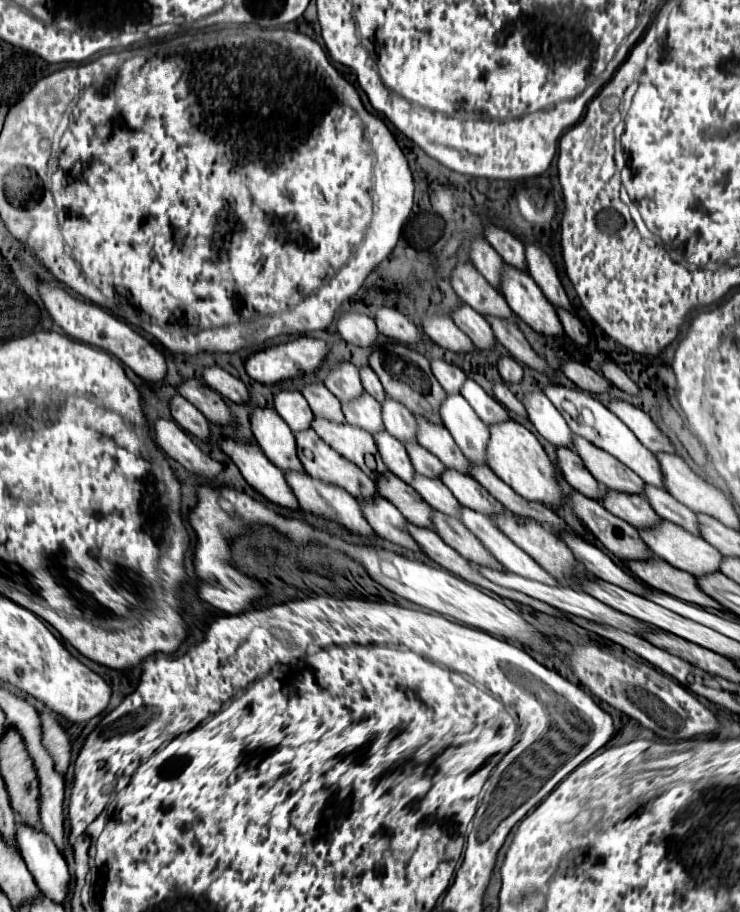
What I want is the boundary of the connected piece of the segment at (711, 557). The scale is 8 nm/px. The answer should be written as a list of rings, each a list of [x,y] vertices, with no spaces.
[[[661,521],[653,529],[641,529],[639,535],[659,559],[681,571],[695,577],[719,571],[719,559],[723,559],[723,555],[705,539],[687,533],[671,521]]]

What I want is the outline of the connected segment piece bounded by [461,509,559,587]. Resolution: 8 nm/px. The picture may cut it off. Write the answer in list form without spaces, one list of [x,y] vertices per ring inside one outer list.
[[[463,509],[461,521],[471,533],[479,537],[479,541],[495,555],[495,559],[507,571],[553,587],[559,585],[555,577],[551,577],[543,567],[539,567],[539,563],[535,563],[525,551],[521,551],[511,539],[507,539],[507,535],[503,535],[499,527],[495,527],[495,523],[491,523],[491,519],[487,519],[485,515],[471,509]]]

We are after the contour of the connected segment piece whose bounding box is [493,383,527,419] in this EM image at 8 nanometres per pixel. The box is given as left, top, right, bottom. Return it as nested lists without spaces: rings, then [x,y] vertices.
[[[493,383],[493,391],[495,391],[495,397],[497,397],[499,403],[503,403],[509,411],[513,411],[513,413],[517,413],[517,415],[527,419],[527,411],[525,411],[523,403],[503,383]]]

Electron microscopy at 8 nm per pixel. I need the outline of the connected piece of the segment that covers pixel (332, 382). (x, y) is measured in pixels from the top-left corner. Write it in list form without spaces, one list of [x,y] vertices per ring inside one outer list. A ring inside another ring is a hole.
[[[341,363],[337,369],[333,369],[331,375],[327,375],[325,379],[325,387],[331,389],[331,393],[337,395],[341,403],[357,399],[359,395],[365,393],[359,379],[359,369],[351,363]]]

